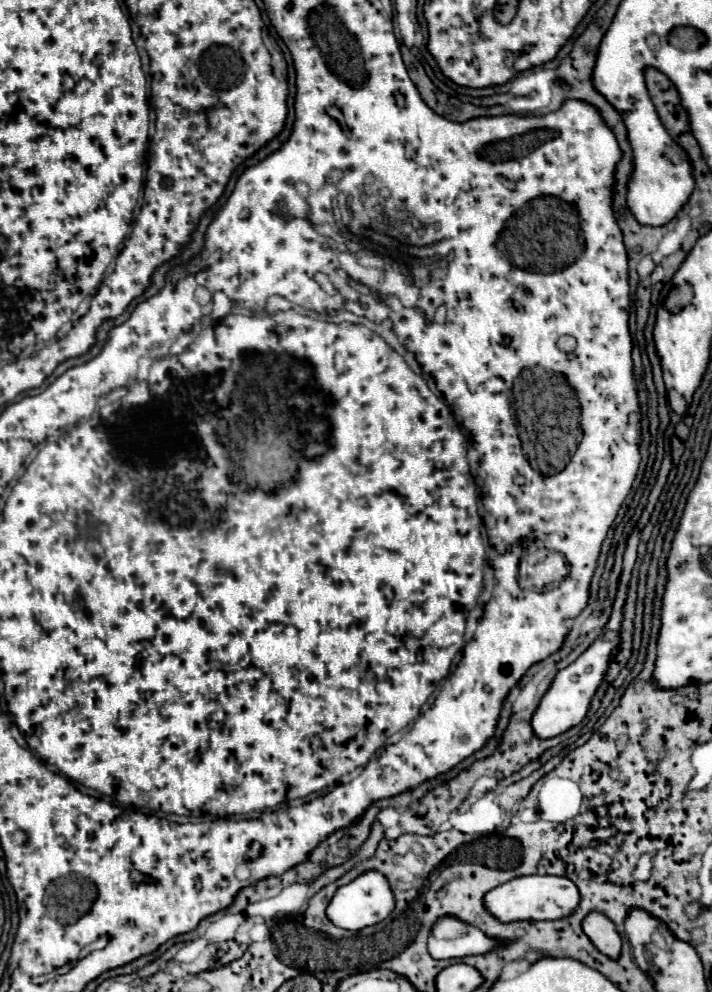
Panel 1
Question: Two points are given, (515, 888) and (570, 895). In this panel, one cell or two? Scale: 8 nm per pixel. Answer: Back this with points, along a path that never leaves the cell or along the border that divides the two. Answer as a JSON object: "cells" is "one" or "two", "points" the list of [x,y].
{"cells":"one","points":[[543,892]]}

